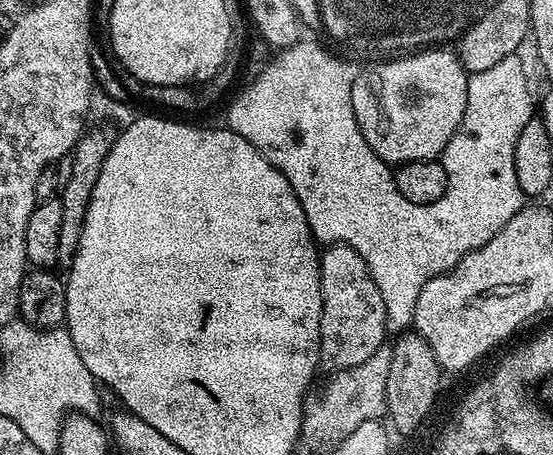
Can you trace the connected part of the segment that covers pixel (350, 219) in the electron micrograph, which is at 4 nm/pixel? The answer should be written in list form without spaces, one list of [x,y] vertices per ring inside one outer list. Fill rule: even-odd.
[[[300,39],[295,45],[281,48],[266,71],[255,74],[252,82],[236,98],[231,98],[227,128],[242,135],[246,143],[253,145],[275,169],[286,175],[290,187],[294,187],[294,195],[298,195],[298,203],[302,203],[306,223],[317,242],[349,245],[362,255],[366,267],[370,267],[370,279],[374,279],[378,291],[382,291],[389,334],[399,335],[409,328],[420,288],[427,281],[453,269],[466,254],[485,245],[519,209],[525,208],[526,196],[514,171],[514,149],[518,135],[534,117],[534,97],[532,101],[528,77],[520,59],[513,55],[501,59],[487,71],[469,76],[462,123],[442,154],[448,186],[442,199],[429,205],[415,205],[402,199],[396,190],[393,170],[388,162],[374,155],[358,127],[352,106],[357,66],[331,57],[322,46]]]

